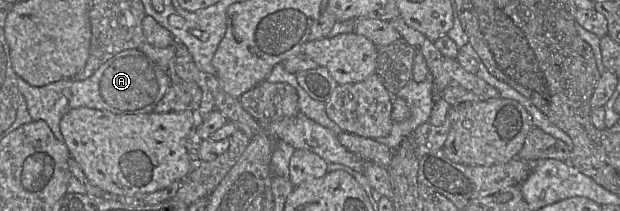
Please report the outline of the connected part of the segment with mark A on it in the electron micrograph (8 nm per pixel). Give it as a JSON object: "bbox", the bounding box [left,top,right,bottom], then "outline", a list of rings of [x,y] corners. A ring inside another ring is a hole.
{"bbox":[17,49,172,143],"outline":[[[137,49],[124,50],[103,63],[85,80],[63,79],[41,87],[28,84],[17,76],[18,89],[24,96],[33,121],[47,123],[57,140],[64,143],[60,131],[61,118],[70,110],[87,107],[110,111],[118,115],[137,115],[154,111],[163,98],[172,79],[167,71]]]}

